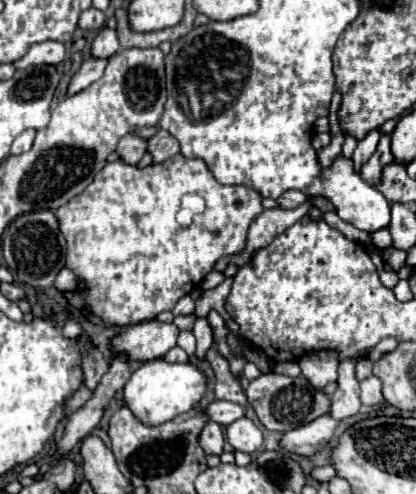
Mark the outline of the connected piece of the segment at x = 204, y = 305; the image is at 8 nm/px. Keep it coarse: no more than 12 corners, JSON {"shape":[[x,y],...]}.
{"shape":[[233,279],[219,287],[203,290],[195,301],[196,317],[212,310],[223,317],[230,331],[239,337],[239,325],[224,304]]}

